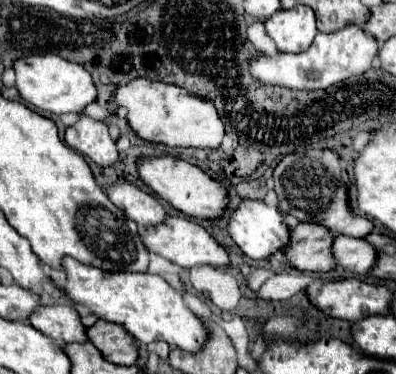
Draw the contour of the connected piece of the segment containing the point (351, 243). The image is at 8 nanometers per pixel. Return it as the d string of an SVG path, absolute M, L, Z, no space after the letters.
M338 235L332 241L332 257L338 267L362 275L368 273L368 269L372 269L376 251L364 239Z

